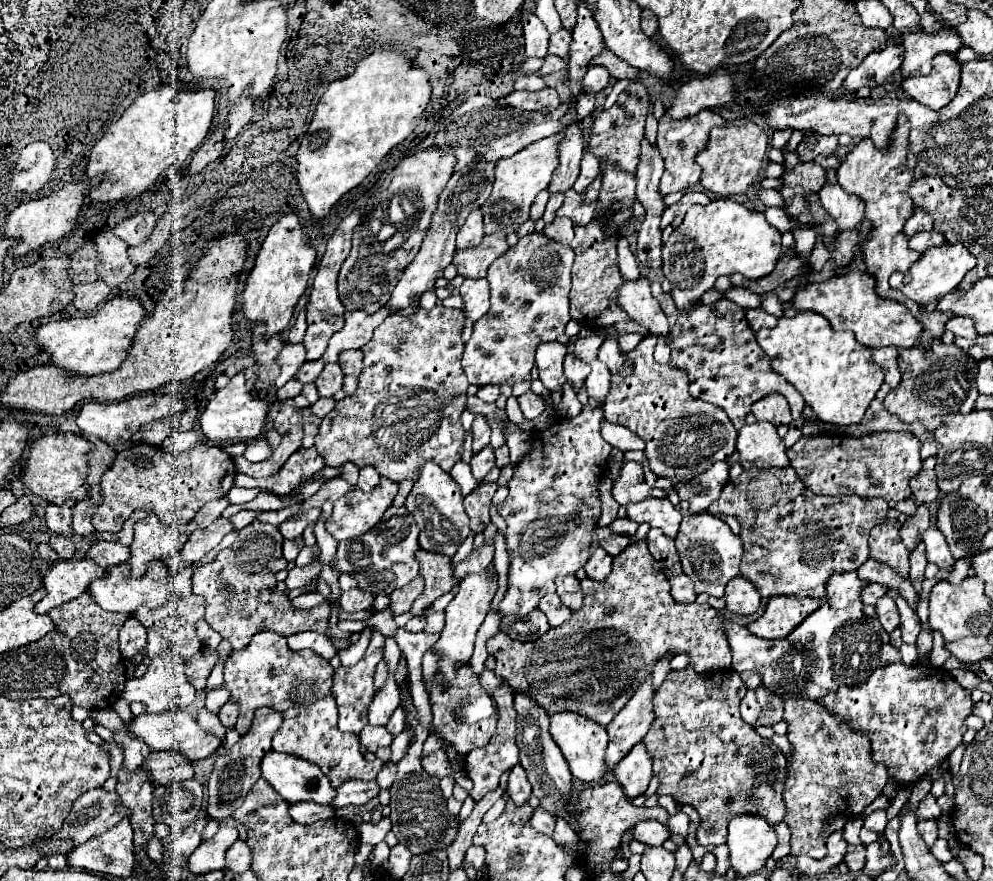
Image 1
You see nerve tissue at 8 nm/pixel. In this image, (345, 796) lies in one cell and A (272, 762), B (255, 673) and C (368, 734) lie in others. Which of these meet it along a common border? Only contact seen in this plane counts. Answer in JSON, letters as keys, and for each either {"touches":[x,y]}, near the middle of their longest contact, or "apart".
{"A":{"touches":[334,795]},"B":{"touches":[355,779]},"C":"apart"}

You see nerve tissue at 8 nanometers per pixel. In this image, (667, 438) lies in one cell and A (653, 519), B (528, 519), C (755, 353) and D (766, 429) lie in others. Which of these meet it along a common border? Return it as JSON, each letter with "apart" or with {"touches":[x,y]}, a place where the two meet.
{"A":"apart","B":{"touches":[603,412]},"C":{"touches":[703,400]},"D":{"touches":[736,439]}}

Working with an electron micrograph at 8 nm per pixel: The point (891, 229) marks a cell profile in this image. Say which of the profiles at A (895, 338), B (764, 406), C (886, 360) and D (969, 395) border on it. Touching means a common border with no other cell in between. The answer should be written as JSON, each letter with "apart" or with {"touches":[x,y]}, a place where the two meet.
{"A":{"touches":[898,302]},"B":"apart","C":"apart","D":{"touches":[932,343]}}

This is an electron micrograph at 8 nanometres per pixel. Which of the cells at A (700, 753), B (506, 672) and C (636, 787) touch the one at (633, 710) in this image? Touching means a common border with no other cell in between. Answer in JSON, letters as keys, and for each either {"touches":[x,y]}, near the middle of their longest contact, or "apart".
{"A":{"touches":[653,716]},"B":{"touches":[627,700]},"C":{"touches":[625,754]}}

